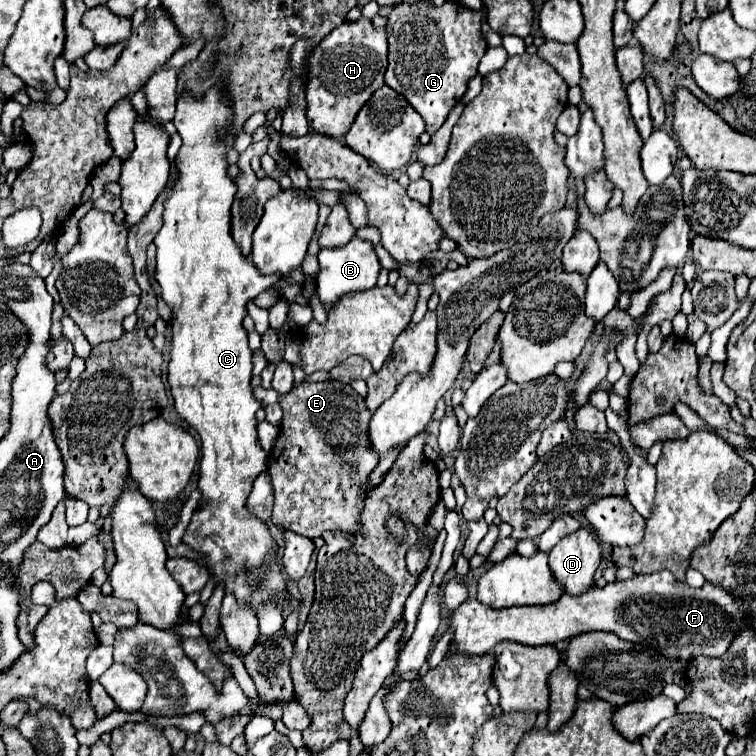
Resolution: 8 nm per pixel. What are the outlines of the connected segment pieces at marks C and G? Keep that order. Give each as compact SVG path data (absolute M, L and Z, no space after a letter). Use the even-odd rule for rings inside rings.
M220 81L216 85L212 85L204 95L194 95L190 89L182 89L180 93L180 99L178 99L178 109L176 109L176 115L174 115L174 125L182 137L182 149L174 161L176 165L176 179L174 179L174 185L168 189L168 195L164 199L164 225L162 229L158 231L156 239L154 239L154 245L156 245L156 279L162 287L162 299L168 303L168 307L172 309L172 351L170 351L170 363L168 363L168 381L170 381L170 391L172 391L172 397L174 397L174 405L176 405L176 411L180 413L180 417L184 421L188 421L196 433L200 435L200 441L202 441L202 461L200 461L200 481L198 481L198 489L202 491L202 501L200 501L200 507L194 509L192 513L192 519L190 519L190 525L184 533L184 543L190 545L192 549L200 551L206 561L208 561L208 567L212 569L216 581L226 581L226 591L230 593L236 593L236 597L240 597L240 601L248 601L254 609L258 609L264 601L270 599L270 595L274 591L282 591L284 593L284 599L282 599L282 609L286 609L288 605L288 589L286 589L286 581L284 581L284 575L282 575L282 565L278 565L276 561L268 563L266 561L266 553L268 553L268 547L274 543L268 527L254 515L248 513L248 509L244 507L246 505L246 497L250 495L252 487L250 483L262 473L266 471L266 451L260 449L260 445L256 443L258 441L258 433L256 433L256 411L262 407L260 401L254 397L254 391L250 387L250 377L252 377L252 351L248 347L248 337L246 337L246 331L242 327L242 319L248 315L246 311L246 305L248 301L254 301L254 297L258 293L262 293L264 289L270 289L274 283L276 283L276 277L260 277L256 273L256 269L252 269L252 263L248 261L248 257L240 251L240 247L234 243L232 239L232 233L230 233L230 219L232 219L232 201L234 201L234 195L236 195L236 183L234 179L228 175L228 161L226 161L226 153L234 147L234 141L236 137L232 135L232 121L234 121L234 107L232 107L232 101L228 97L228 91L224 85L220 85ZM240 569L248 569L248 573L240 575L238 571Z
M400 3L388 15L388 71L386 85L406 97L406 101L426 121L426 133L434 135L446 121L450 109L460 103L466 93L466 83L478 73L478 61L486 51L486 43L480 35L480 11L470 11L460 3L444 3L442 7L420 3Z

